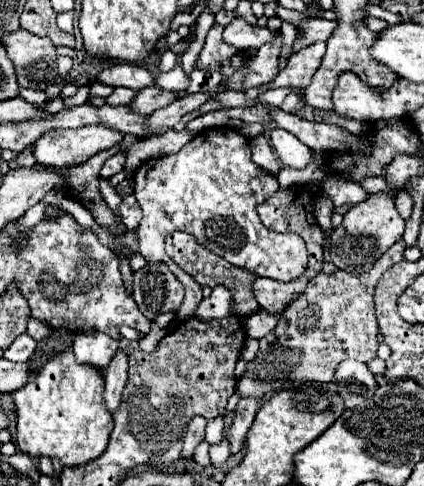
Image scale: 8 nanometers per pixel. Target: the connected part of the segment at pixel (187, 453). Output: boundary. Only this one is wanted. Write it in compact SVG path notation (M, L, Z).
M194 417L188 425L188 433L186 433L186 443L184 443L184 449L182 449L182 455L180 459L184 461L190 461L194 457L194 449L198 443L204 441L204 429L206 429L206 419L200 419L200 417Z

